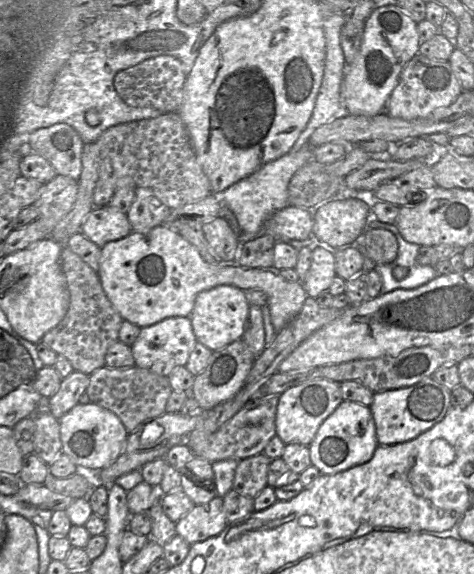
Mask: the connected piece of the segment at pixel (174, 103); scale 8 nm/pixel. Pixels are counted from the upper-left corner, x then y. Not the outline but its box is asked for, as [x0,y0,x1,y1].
[114,55,187,113]

